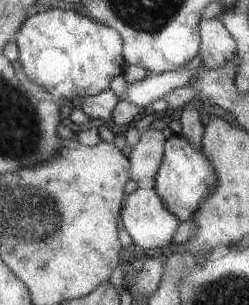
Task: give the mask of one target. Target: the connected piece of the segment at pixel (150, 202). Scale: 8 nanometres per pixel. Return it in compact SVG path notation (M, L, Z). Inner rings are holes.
M154 187L151 189L136 188L127 195L123 202L120 219L124 229L131 236L132 242L144 249L170 247L170 243L174 241L174 235L180 227L180 219L176 219L176 215L166 209L166 205Z

